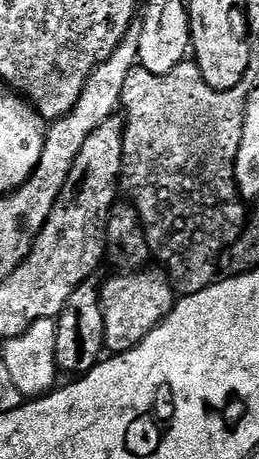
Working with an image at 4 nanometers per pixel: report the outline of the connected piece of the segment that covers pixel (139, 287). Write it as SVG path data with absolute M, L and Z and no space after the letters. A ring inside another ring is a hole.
M151 268L127 271L102 282L99 306L103 316L103 343L108 354L124 353L140 345L174 309L177 294L170 279L162 268Z

